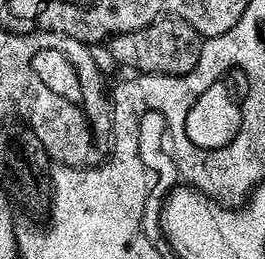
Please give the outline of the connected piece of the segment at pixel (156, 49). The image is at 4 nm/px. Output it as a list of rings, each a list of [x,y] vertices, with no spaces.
[[[163,16],[150,25],[145,25],[143,29],[117,33],[115,37],[109,38],[108,46],[115,66],[122,67],[122,65],[127,65],[128,68],[134,69],[130,71],[138,75],[159,73],[165,77],[183,77],[185,73],[190,73],[196,67],[196,63],[200,59],[203,40],[203,37],[187,21],[182,21],[179,17]]]

